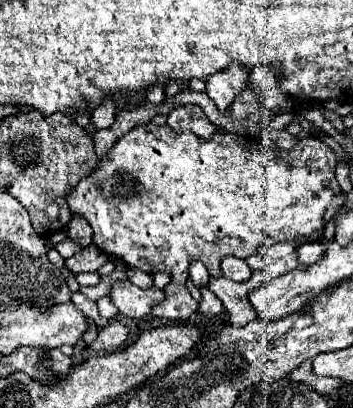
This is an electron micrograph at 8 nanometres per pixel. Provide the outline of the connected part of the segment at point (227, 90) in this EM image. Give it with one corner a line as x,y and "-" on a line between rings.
231,64
225,72
217,72
207,78
205,94
217,104
219,112
227,112
233,100
243,92
245,84
247,72
243,68
237,68
237,64

